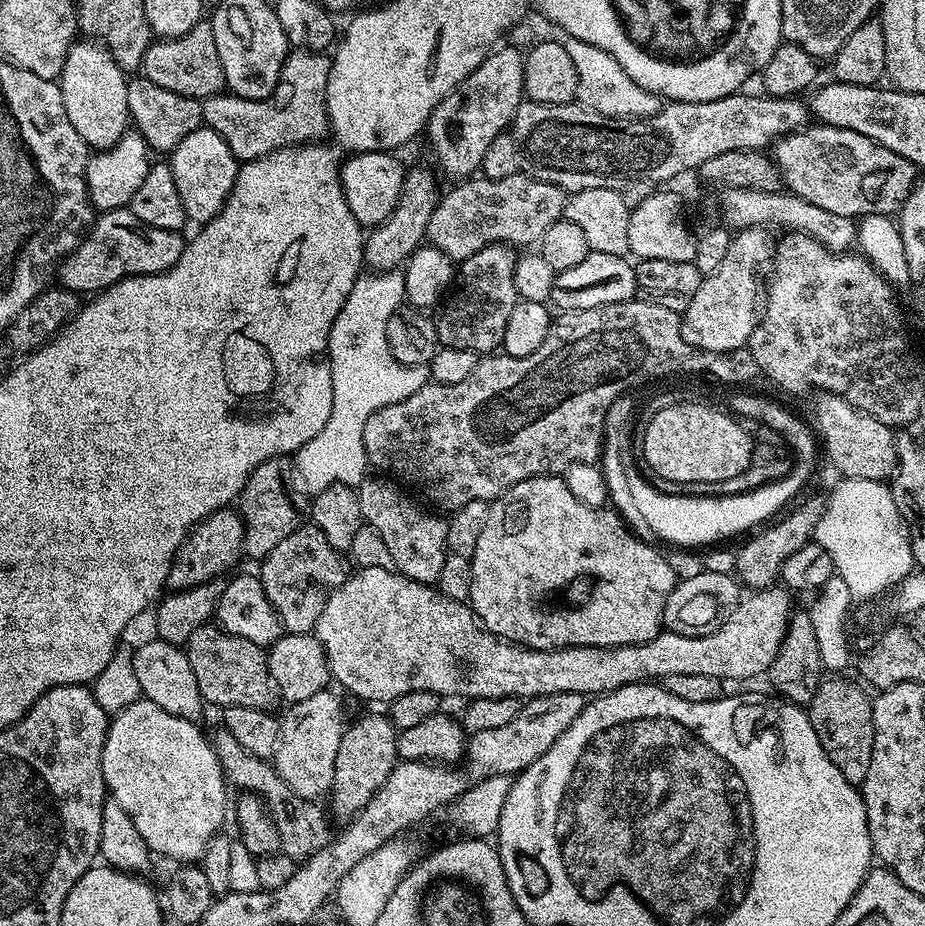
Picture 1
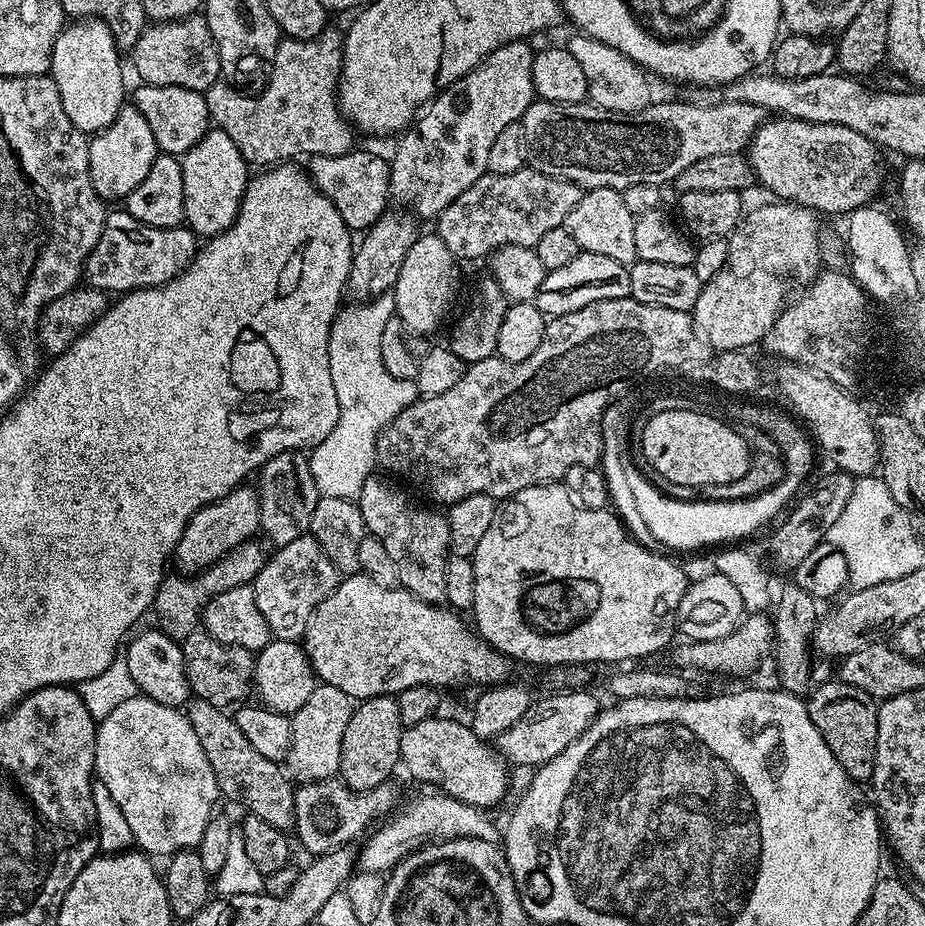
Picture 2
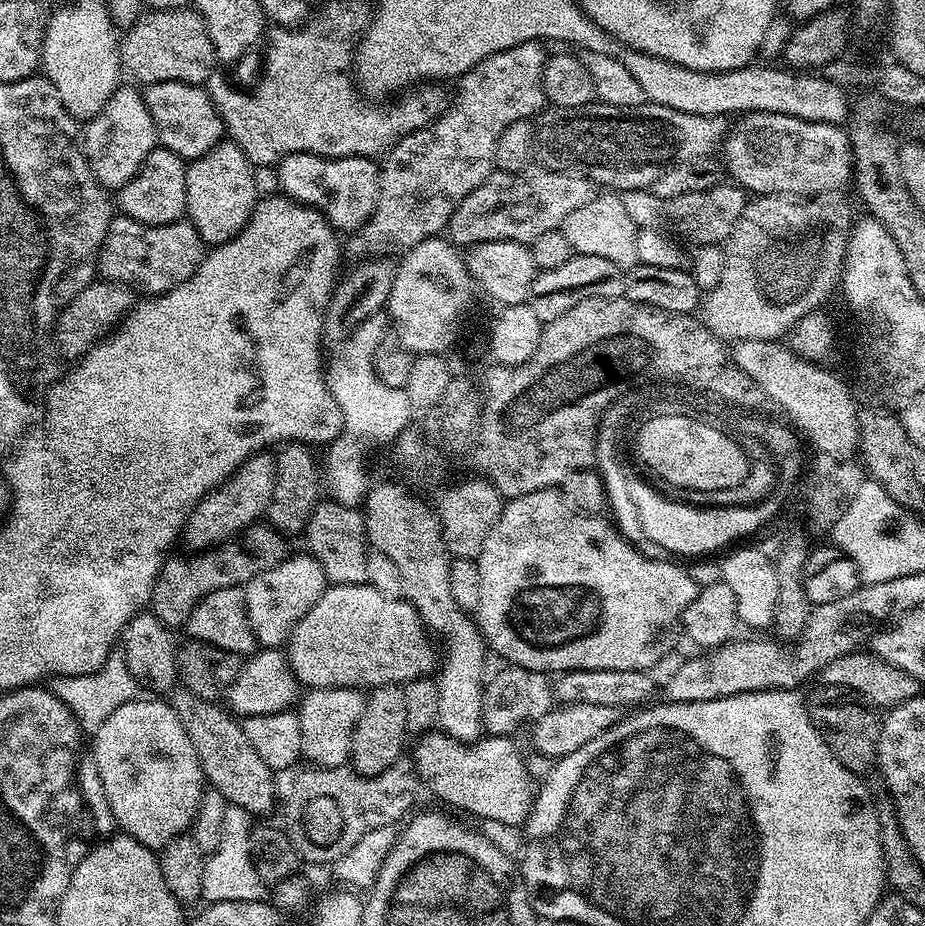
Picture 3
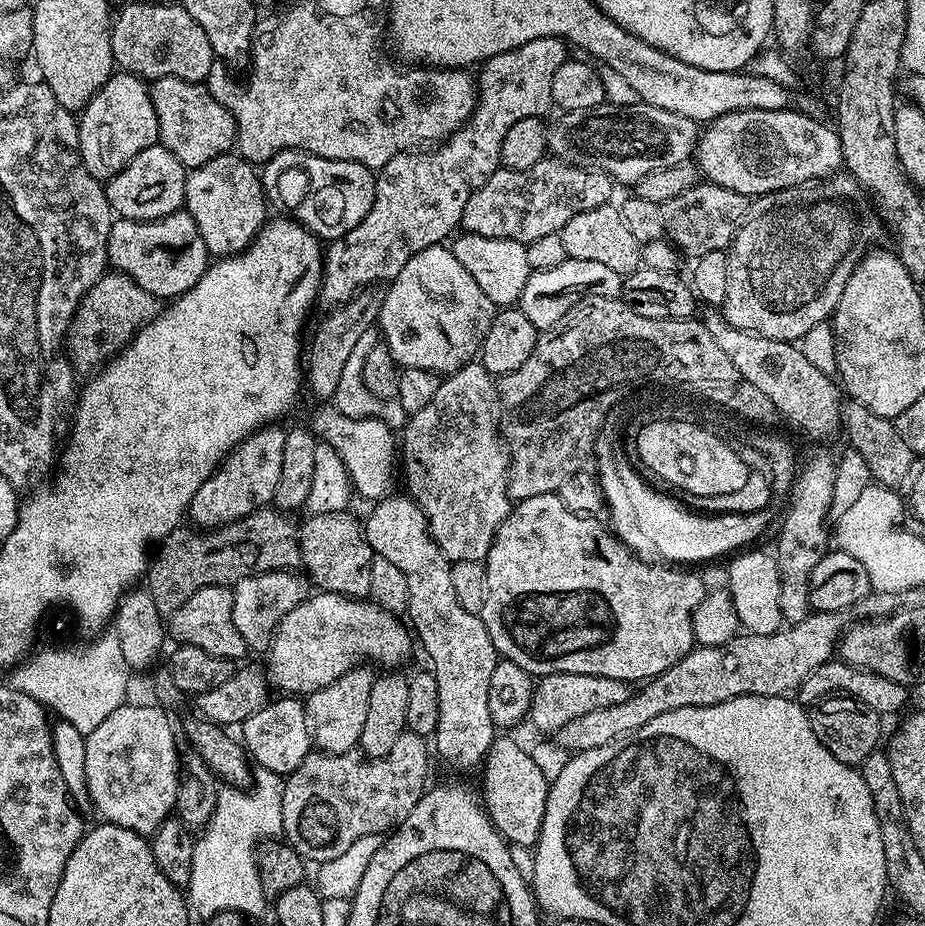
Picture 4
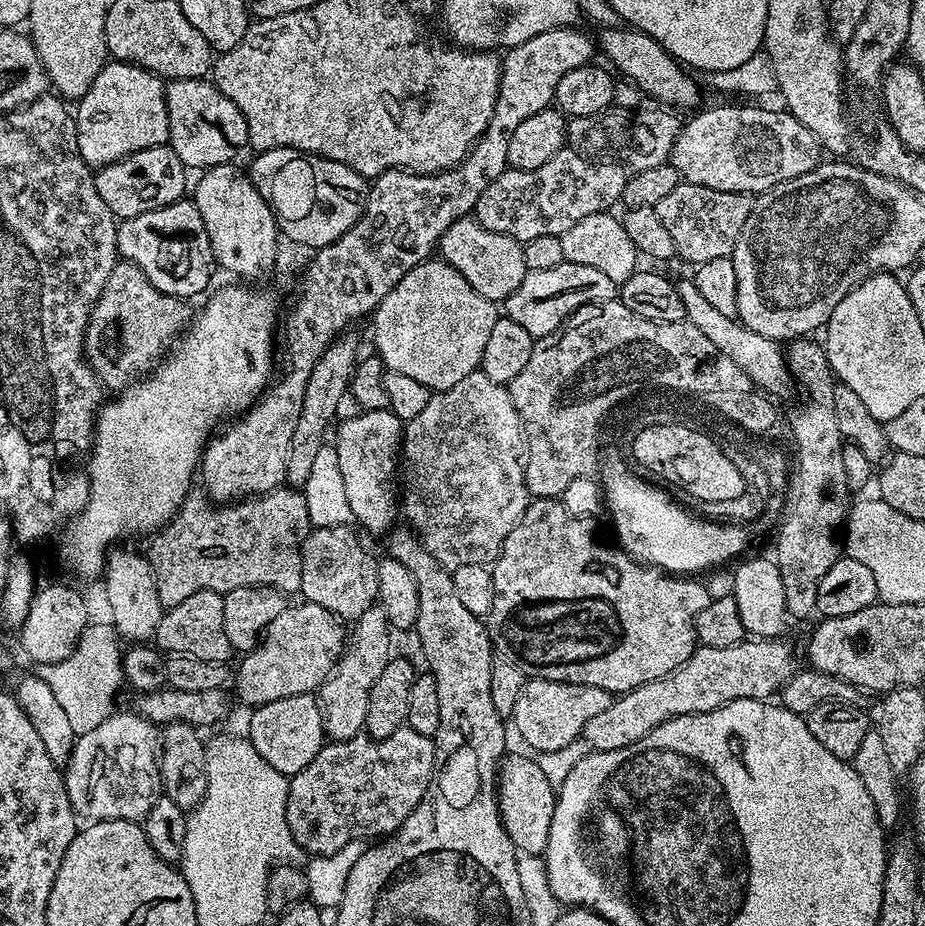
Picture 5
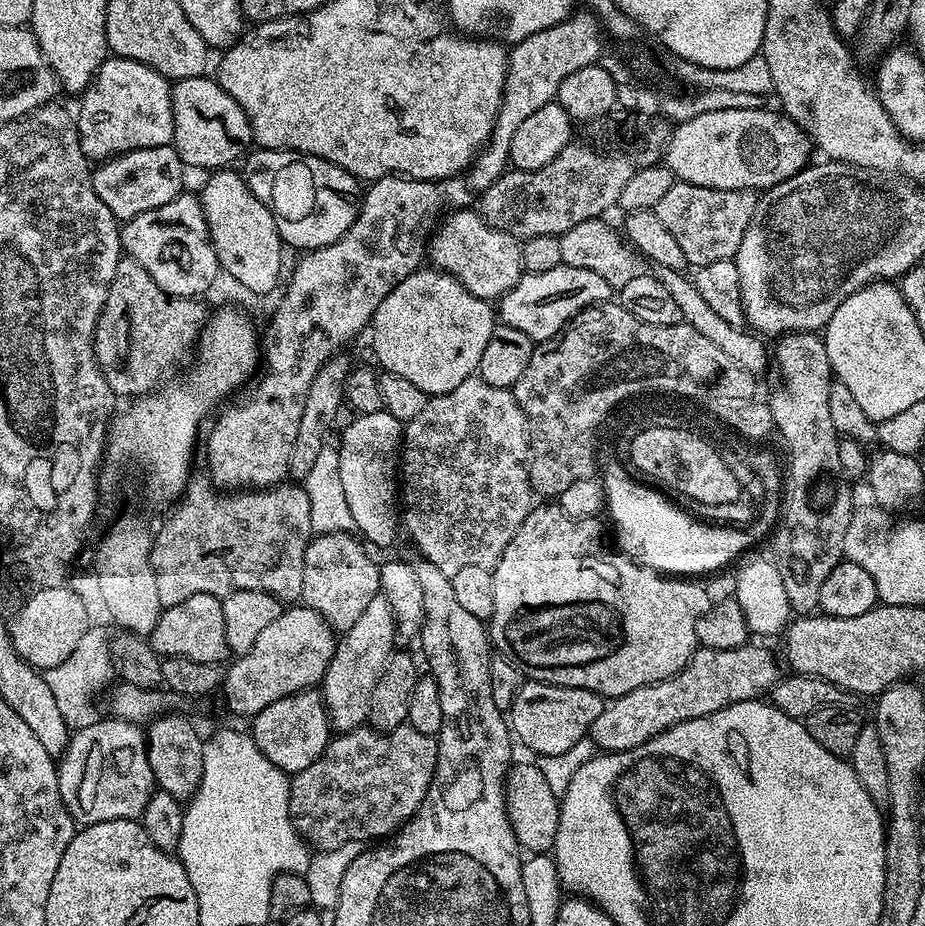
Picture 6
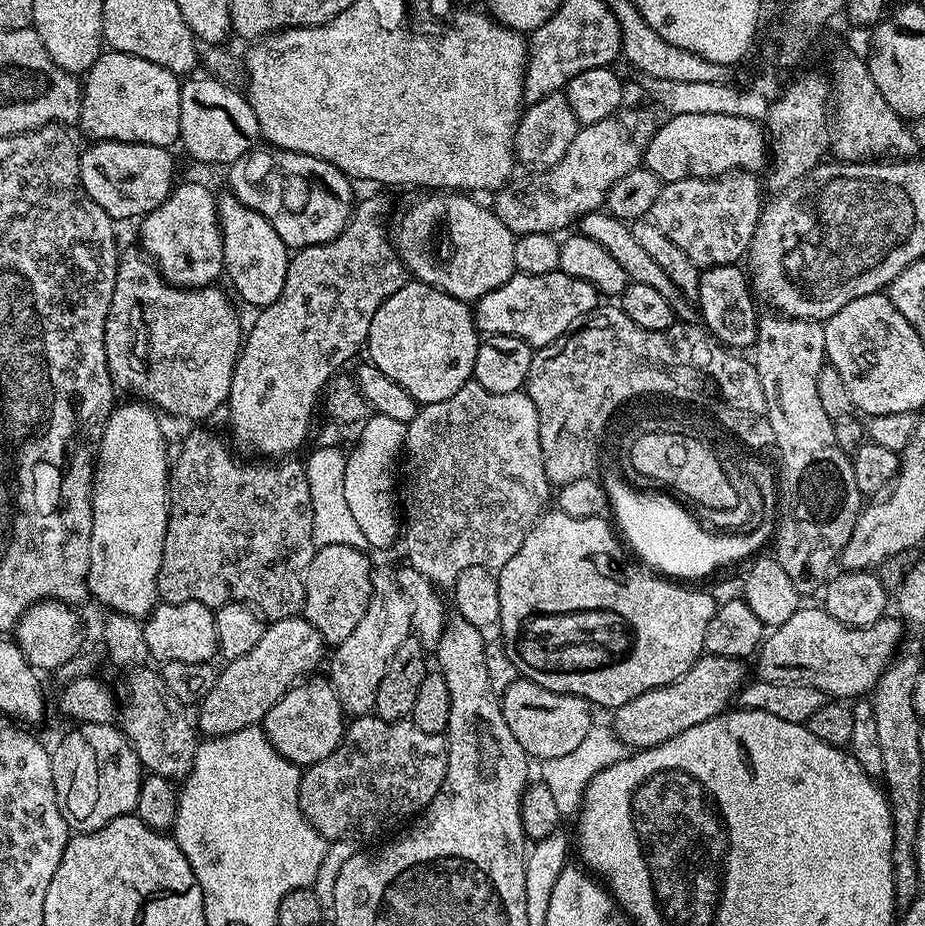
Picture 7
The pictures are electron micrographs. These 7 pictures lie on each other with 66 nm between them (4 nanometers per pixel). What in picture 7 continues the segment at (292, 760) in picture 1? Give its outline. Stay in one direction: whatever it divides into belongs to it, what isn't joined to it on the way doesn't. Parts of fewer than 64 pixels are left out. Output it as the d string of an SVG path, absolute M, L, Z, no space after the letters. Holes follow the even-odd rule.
M377 567L372 573L370 606L366 606L366 614L362 614L362 622L358 622L358 626L354 626L354 634L350 634L350 638L335 645L333 652L336 653L332 656L332 673L330 673L332 688L338 694L338 702L349 717L367 716L375 709L378 682L382 682L382 674L386 674L386 666L390 662L394 650L398 650L398 646L402 646L402 642L406 642L411 636L412 619L406 594L402 594L391 567L389 569Z

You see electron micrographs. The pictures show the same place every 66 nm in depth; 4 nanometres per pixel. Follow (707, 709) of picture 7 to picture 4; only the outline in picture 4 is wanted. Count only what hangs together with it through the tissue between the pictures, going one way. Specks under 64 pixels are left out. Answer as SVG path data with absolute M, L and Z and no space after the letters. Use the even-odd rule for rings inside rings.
M812 612L797 624L787 630L779 630L770 634L738 634L732 640L723 642L708 642L703 646L693 647L674 666L667 668L661 676L651 682L637 687L626 702L618 702L618 706L606 706L602 710L590 710L590 714L582 714L582 718L574 718L574 722L566 722L559 732L555 733L557 745L569 754L594 750L594 746L606 746L606 742L622 740L631 736L634 730L646 726L646 722L658 718L658 714L666 714L670 710L678 710L682 706L702 706L709 708L718 702L733 700L739 696L783 696L792 694L799 689L800 683L818 666L833 659L840 643L840 637L845 631L845 613L843 612Z

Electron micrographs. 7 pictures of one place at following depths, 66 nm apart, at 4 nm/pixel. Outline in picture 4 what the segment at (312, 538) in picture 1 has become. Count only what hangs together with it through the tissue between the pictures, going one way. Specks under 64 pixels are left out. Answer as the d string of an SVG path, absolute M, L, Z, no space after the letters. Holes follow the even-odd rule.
M296 570L256 572L236 581L232 593L234 627L238 629L238 634L242 634L242 642L246 642L246 646L253 653L267 653L268 647L272 644L272 636L282 618L286 618L286 614L290 614L290 610L294 610L294 606L308 599L309 595L309 581Z

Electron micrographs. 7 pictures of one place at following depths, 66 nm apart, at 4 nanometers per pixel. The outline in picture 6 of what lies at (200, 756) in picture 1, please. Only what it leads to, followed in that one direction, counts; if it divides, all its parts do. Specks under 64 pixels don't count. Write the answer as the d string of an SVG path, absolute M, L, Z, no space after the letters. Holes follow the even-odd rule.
M100 718L95 724L75 729L68 749L59 757L58 771L62 802L80 826L107 820L139 820L154 791L145 733L141 725L125 720Z

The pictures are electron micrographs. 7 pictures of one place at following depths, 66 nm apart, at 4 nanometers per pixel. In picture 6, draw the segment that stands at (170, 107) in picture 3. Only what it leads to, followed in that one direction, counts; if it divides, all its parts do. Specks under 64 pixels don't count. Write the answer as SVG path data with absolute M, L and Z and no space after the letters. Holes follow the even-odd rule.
M207 75L178 80L172 84L174 138L172 144L189 169L224 170L253 147L252 127L238 102Z

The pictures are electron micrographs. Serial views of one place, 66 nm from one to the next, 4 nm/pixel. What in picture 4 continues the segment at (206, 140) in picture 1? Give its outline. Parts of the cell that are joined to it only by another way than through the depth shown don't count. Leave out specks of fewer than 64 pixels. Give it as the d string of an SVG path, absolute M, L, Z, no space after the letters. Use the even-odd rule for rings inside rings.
M239 154L219 156L187 173L184 208L194 218L206 250L216 258L245 252L260 233L269 215L264 205L265 185L253 165Z

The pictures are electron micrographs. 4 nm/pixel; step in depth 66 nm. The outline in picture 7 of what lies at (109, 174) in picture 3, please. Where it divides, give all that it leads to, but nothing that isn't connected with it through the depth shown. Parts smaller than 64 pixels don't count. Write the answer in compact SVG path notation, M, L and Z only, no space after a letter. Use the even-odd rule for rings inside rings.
M101 51L94 66L82 80L78 128L81 128L92 142L117 140L127 144L153 144L159 148L171 149L172 143L175 145L180 139L181 83L181 77L175 76L162 66L154 66L154 62L146 62L146 58L138 58L125 52Z

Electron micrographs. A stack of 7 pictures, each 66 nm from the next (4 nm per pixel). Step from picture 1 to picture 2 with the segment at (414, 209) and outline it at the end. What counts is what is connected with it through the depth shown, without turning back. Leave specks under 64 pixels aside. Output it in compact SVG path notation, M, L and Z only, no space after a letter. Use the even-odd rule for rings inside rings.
M389 210L359 237L352 253L352 265L348 275L347 295L353 301L363 302L376 296L391 293L398 282L398 274L402 271L402 262L406 262L406 254L410 254L410 246L414 246L418 235L418 220L411 211Z

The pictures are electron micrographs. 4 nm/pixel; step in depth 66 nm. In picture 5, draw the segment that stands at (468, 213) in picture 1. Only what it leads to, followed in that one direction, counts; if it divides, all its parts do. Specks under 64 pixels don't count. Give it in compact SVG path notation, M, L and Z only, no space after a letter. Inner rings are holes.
M565 146L550 162L538 166L538 170L509 168L498 174L498 178L482 190L474 219L486 230L494 230L494 234L506 234L521 242L561 236L574 222L582 222L582 218L590 218L590 214L615 209L615 204L621 203L629 177L623 164L590 160Z

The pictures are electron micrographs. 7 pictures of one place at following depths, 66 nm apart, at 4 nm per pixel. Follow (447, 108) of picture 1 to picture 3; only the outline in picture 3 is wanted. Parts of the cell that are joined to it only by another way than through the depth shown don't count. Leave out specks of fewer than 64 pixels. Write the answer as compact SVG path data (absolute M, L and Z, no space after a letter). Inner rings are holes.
M531 40L518 46L510 46L510 50L490 54L490 58L482 58L478 66L455 81L456 92L454 88L448 109L434 123L406 134L388 149L380 164L380 189L374 214L346 240L346 252L353 256L353 261L384 255L395 257L409 252L414 246L418 246L418 242L441 235L447 229L462 198L466 198L470 190L478 190L478 186L482 186L482 182L486 182L486 178L496 168L494 149L498 146L502 130L519 120L532 120L545 111L544 67L549 53L544 52L544 48L541 41Z

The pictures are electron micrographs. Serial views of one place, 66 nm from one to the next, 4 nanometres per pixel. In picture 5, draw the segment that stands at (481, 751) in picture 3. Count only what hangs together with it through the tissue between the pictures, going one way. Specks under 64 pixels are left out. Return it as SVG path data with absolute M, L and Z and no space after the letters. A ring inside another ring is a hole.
M509 753L501 761L497 771L497 800L504 829L510 836L510 840L514 842L517 851L523 855L543 855L549 842L550 822L553 821L556 805L556 788L550 784L533 757Z

